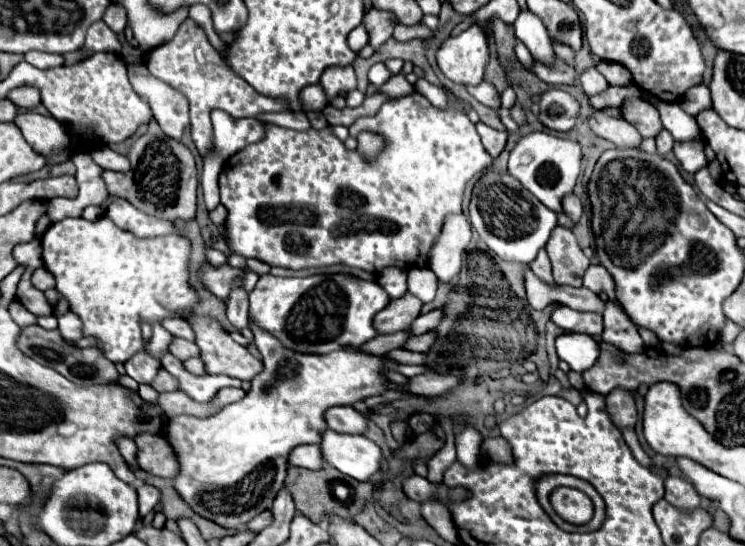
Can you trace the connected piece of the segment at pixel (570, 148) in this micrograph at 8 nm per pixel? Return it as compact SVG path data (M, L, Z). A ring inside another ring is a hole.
M529 133L519 139L509 157L509 173L531 191L545 207L561 211L561 199L573 193L573 187L579 177L581 165L581 147L571 139L561 139L549 133Z

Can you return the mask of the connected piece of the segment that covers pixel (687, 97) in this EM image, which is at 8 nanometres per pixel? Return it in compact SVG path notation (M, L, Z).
M703 83L691 87L691 89L681 97L679 105L681 105L683 111L687 111L687 113L691 113L691 115L697 115L699 111L711 107L711 95L709 95L709 89L707 89Z

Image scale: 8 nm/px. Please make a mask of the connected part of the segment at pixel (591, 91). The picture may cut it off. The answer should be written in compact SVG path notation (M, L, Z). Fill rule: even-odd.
M587 69L583 75L581 75L581 85L583 85L583 91L591 97L591 95L599 95L599 93L605 93L609 89L609 83L605 81L605 77L595 69Z

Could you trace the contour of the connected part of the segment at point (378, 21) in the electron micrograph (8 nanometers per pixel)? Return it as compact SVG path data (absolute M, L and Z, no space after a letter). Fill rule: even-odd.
M369 9L363 17L363 25L369 33L369 45L373 49L379 49L393 33L397 25L397 17L391 11L379 11L379 9Z

